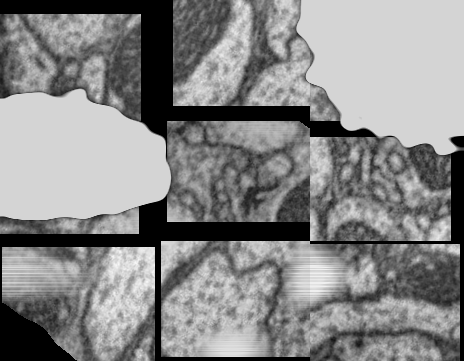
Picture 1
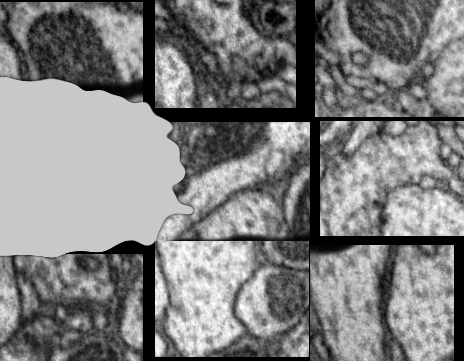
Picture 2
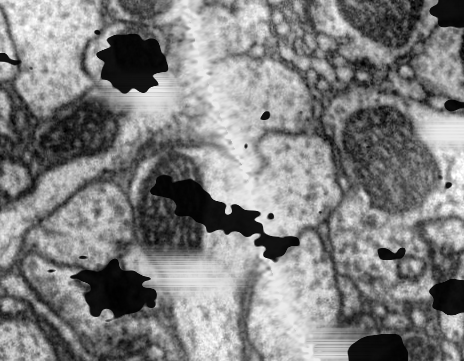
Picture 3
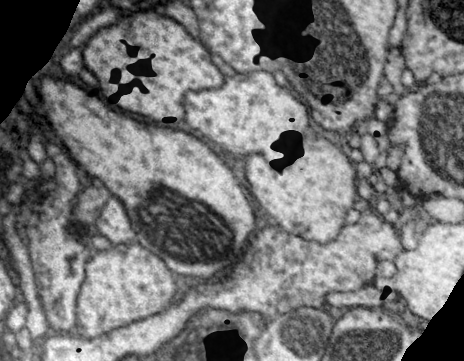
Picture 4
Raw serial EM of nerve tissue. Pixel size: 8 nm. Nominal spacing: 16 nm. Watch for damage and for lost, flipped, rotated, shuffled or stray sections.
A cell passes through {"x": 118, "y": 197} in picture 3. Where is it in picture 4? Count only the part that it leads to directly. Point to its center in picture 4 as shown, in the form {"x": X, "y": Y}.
{"x": 124, "y": 283}

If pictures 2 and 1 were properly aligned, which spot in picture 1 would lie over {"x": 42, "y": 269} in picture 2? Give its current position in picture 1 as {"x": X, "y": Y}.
{"x": 287, "y": 337}

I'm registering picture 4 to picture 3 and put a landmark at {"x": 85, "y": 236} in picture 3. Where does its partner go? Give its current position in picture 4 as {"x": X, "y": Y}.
{"x": 114, "y": 287}

